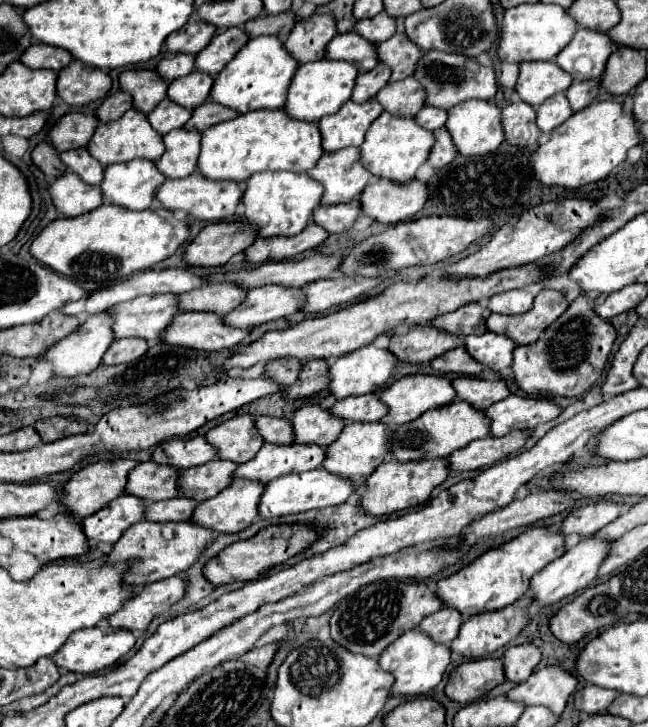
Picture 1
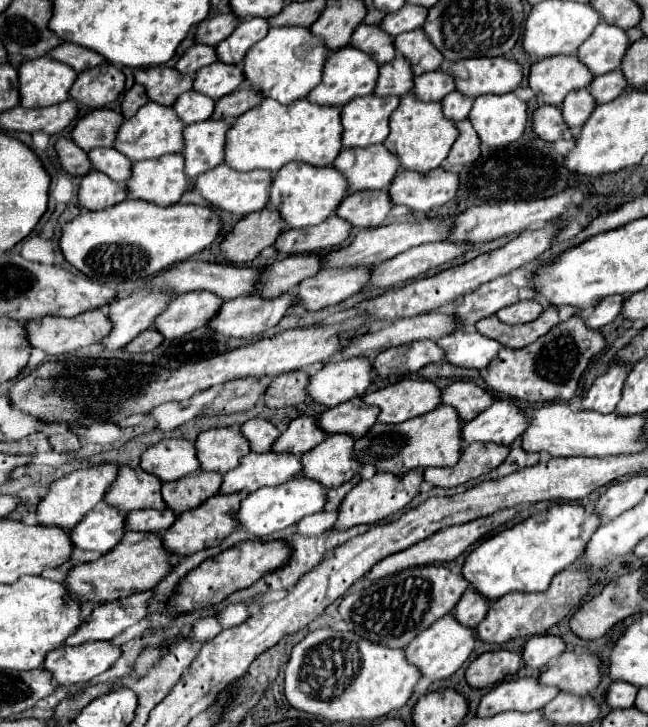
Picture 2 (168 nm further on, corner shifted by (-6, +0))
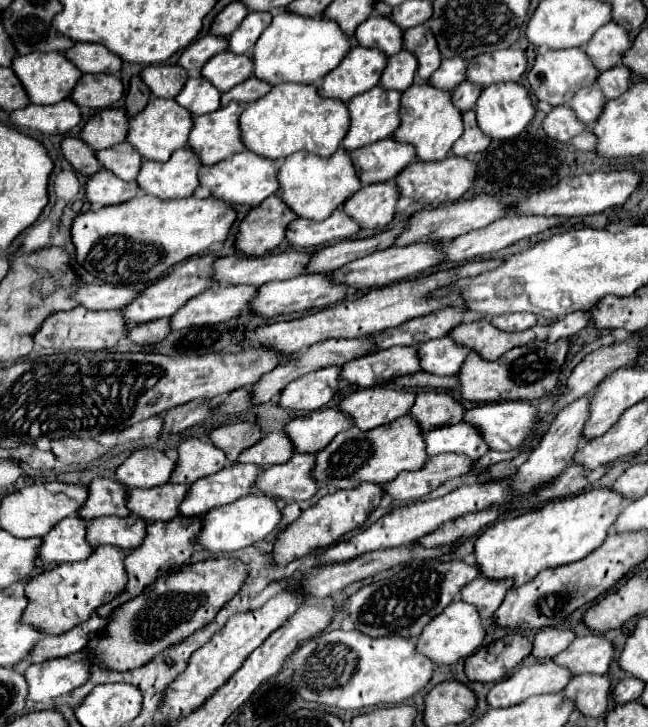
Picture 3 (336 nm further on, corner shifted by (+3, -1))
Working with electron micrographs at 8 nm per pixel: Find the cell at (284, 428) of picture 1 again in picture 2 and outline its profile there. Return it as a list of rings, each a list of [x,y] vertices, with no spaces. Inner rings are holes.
[[[252,419],[252,421],[246,421],[242,427],[240,427],[242,435],[248,439],[250,443],[250,451],[254,453],[266,453],[270,451],[274,439],[278,439],[278,429],[266,421],[266,419]]]

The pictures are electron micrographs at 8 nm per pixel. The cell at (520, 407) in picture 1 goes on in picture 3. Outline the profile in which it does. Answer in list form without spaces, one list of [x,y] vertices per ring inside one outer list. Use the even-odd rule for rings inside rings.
[[[453,424],[445,428],[435,428],[423,434],[429,456],[437,456],[443,452],[457,452],[467,454],[473,460],[479,460],[489,446],[481,440],[481,432],[473,428],[473,424]]]

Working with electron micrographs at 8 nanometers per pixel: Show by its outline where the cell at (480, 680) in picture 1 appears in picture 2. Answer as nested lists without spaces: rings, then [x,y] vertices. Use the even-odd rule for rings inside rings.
[[[488,651],[482,653],[476,661],[470,663],[466,669],[466,681],[470,687],[482,689],[492,687],[500,681],[504,681],[508,675],[514,675],[520,669],[522,663],[522,651]]]

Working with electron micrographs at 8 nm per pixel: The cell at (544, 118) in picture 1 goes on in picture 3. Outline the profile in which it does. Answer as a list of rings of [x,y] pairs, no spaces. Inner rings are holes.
[[[595,84],[591,88],[581,88],[581,92],[575,92],[573,98],[569,100],[569,108],[575,112],[577,120],[581,120],[585,126],[593,126],[605,102],[607,102],[605,96]]]

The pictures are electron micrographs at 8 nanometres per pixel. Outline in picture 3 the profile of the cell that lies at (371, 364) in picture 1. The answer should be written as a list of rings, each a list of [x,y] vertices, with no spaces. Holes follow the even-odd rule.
[[[337,366],[321,368],[285,386],[279,404],[287,410],[303,410],[303,412],[321,410],[339,392],[339,380],[341,368]]]

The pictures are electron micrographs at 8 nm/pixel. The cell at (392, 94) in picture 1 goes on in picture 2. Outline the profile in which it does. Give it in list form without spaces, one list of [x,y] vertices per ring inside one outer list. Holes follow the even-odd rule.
[[[432,71],[414,79],[414,95],[422,101],[442,101],[450,91],[454,91],[454,77],[444,71]]]

